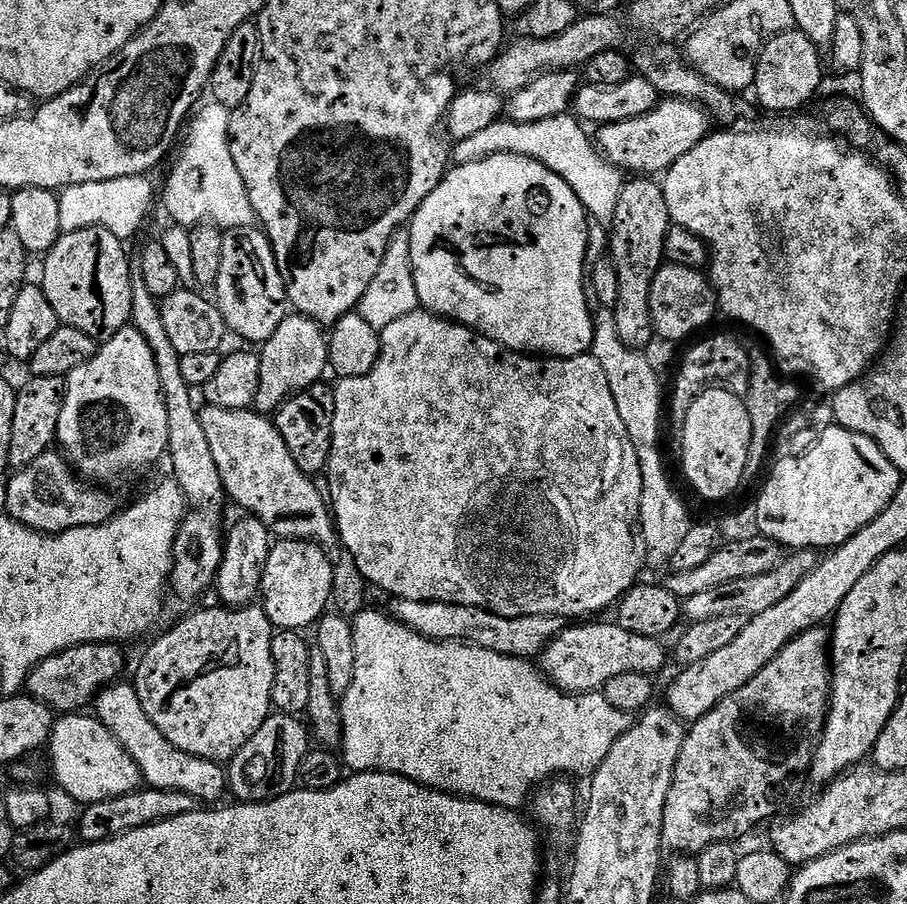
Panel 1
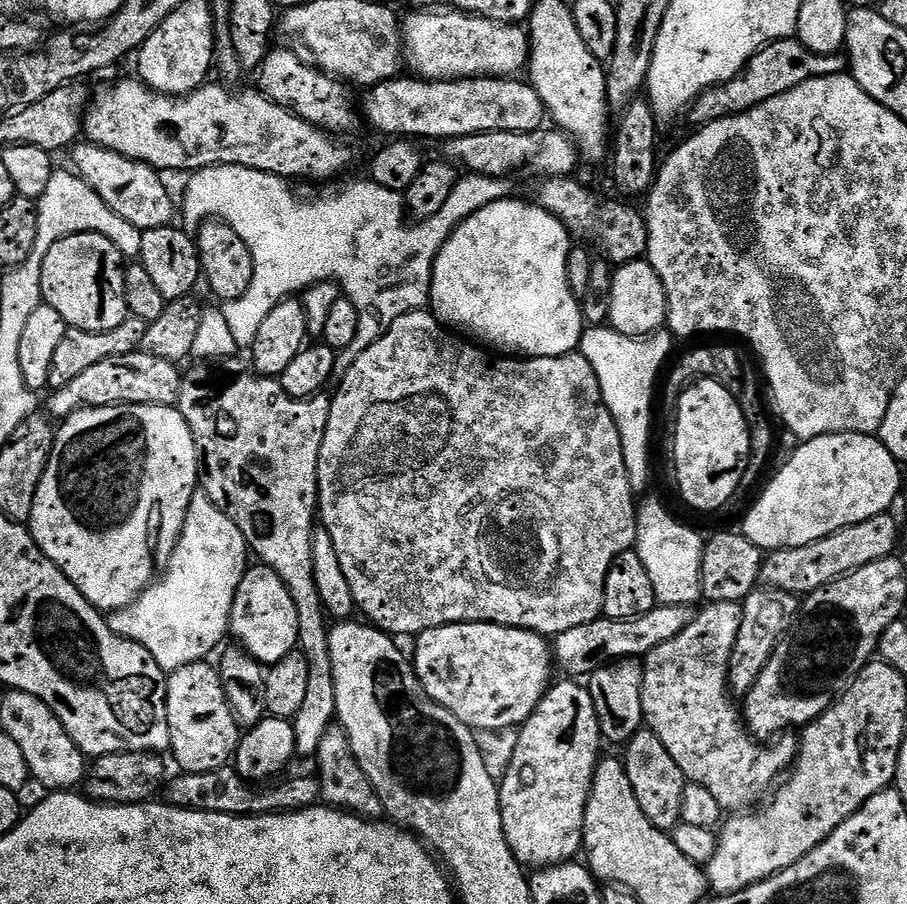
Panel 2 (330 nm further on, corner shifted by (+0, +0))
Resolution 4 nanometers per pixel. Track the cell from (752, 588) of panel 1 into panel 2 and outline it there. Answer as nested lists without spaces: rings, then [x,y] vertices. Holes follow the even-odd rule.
[[[662,604],[634,620],[601,618],[594,622],[586,622],[555,637],[554,656],[559,667],[561,664],[568,671],[565,673],[569,677],[584,678],[609,662],[647,656],[655,648],[662,646],[662,642],[670,642],[670,638],[682,634],[682,630],[690,626],[693,615],[693,609],[689,605]]]

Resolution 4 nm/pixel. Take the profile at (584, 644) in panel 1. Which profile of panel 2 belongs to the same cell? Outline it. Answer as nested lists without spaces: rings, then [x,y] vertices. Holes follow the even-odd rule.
[[[473,622],[470,624],[447,624],[441,628],[431,628],[420,633],[415,637],[416,656],[414,655],[414,667],[416,669],[416,677],[420,679],[420,685],[426,690],[426,694],[434,702],[441,704],[446,710],[450,710],[450,714],[454,714],[454,718],[458,718],[467,728],[484,732],[500,732],[503,728],[515,729],[517,726],[523,726],[530,719],[536,707],[540,705],[540,699],[544,697],[544,693],[548,691],[553,683],[552,666],[554,668],[554,652],[550,647],[549,641],[543,636],[539,636],[537,632],[531,632],[525,628],[507,628],[501,624],[482,624]]]

